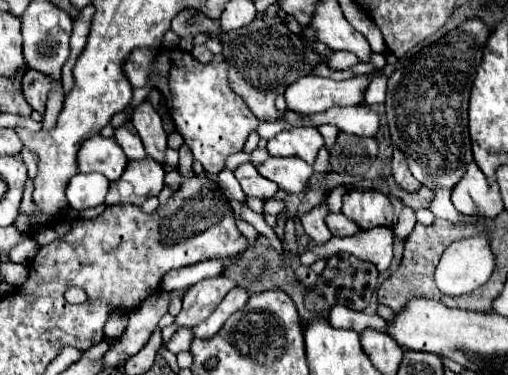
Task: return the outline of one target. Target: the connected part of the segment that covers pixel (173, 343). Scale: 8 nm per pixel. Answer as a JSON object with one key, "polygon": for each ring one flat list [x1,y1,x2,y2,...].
{"polygon":[[180,328,180,330,176,330,174,336,168,340,166,348,168,348,170,352,178,354,178,352,188,350,190,344,192,344,192,340,194,340,194,332,192,332,192,328]]}

